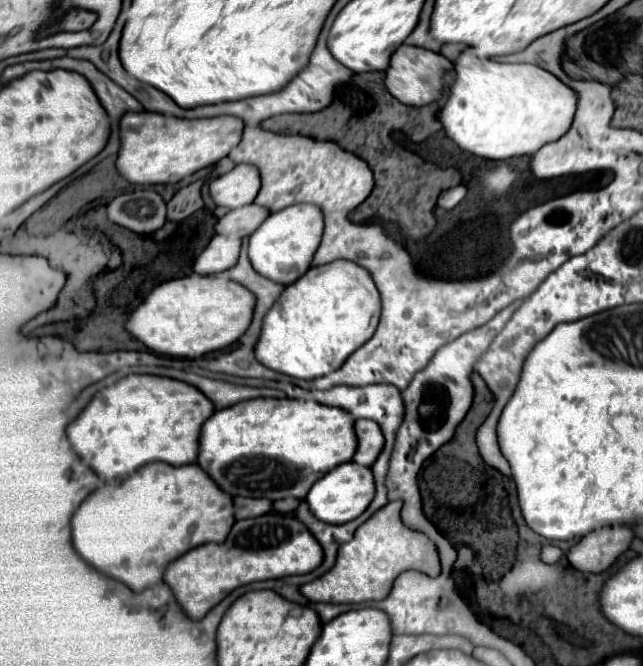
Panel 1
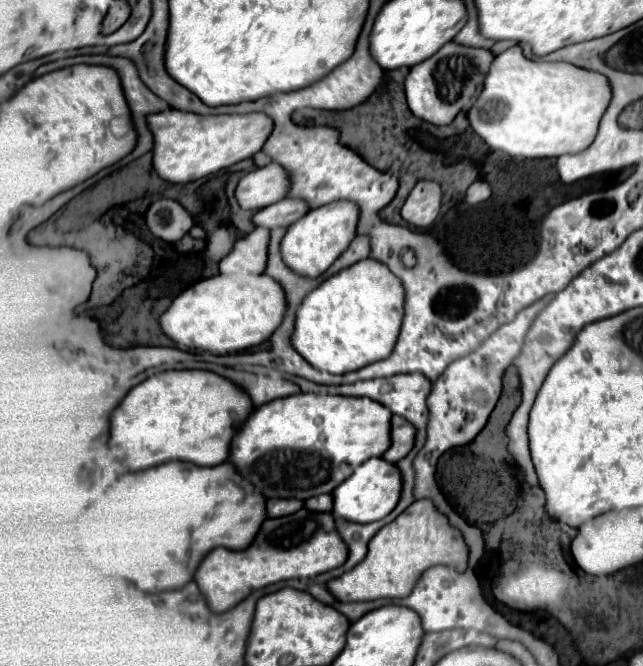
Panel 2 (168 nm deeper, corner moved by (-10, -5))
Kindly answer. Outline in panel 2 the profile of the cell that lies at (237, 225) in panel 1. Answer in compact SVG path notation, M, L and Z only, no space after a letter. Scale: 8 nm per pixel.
M284 198L276 204L270 204L256 212L252 222L256 226L268 226L268 228L278 228L282 224L294 224L300 216L308 212L308 204L304 200L294 200L294 198Z

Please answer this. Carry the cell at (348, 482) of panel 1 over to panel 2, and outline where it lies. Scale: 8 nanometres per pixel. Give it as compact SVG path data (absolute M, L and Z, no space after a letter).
M370 458L364 464L360 464L354 470L354 474L332 492L334 496L332 512L338 518L346 518L360 524L380 520L396 508L400 500L400 488L402 488L402 480L400 480L400 470L396 468L396 464L388 464L388 460L380 460L380 458Z

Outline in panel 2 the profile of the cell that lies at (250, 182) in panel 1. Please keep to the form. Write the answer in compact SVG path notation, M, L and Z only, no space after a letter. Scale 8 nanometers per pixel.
M276 162L248 172L238 188L236 198L244 210L260 210L288 196L288 172Z

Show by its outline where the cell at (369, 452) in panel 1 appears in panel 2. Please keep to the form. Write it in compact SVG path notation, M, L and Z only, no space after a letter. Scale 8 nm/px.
M392 416L392 446L382 458L388 462L402 460L414 448L414 438L416 428L412 428L408 420L402 420L402 416Z

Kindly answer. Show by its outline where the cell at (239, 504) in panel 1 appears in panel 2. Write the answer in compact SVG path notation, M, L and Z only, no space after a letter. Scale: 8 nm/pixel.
M272 498L272 500L268 500L266 508L268 508L268 516L270 518L288 516L288 514L304 508L304 500L280 500L280 498Z

